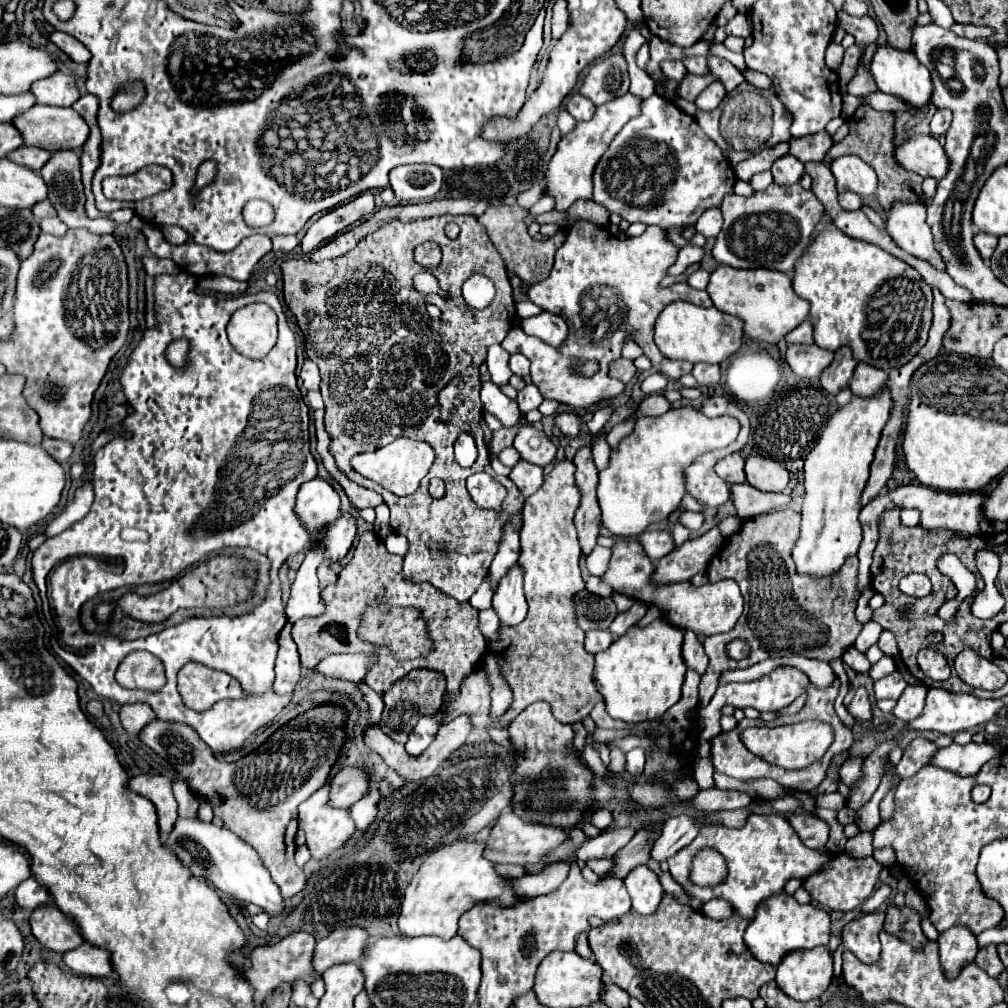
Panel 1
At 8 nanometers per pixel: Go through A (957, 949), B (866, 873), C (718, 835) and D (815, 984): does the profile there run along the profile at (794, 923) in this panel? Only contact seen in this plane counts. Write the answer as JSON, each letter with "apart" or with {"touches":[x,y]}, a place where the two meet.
{"A":"apart","B":{"touches":[819,905]},"C":{"touches":[761,901]},"D":{"touches":[801,949]}}

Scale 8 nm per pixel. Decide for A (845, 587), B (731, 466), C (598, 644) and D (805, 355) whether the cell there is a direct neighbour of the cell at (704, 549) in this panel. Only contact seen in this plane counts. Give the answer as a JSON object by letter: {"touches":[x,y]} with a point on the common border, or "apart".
{"A":{"touches":[715,554]},"B":"apart","C":"apart","D":"apart"}

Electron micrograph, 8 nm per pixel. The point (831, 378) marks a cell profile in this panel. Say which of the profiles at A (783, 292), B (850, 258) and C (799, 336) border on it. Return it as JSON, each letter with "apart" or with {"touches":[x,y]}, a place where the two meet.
{"A":"apart","B":{"touches":[849,348]},"C":"apart"}

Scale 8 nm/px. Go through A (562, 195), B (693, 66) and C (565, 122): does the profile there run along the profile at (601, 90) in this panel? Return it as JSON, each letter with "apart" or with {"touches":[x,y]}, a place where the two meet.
{"A":{"touches":[613,98]},"B":"apart","C":"apart"}

